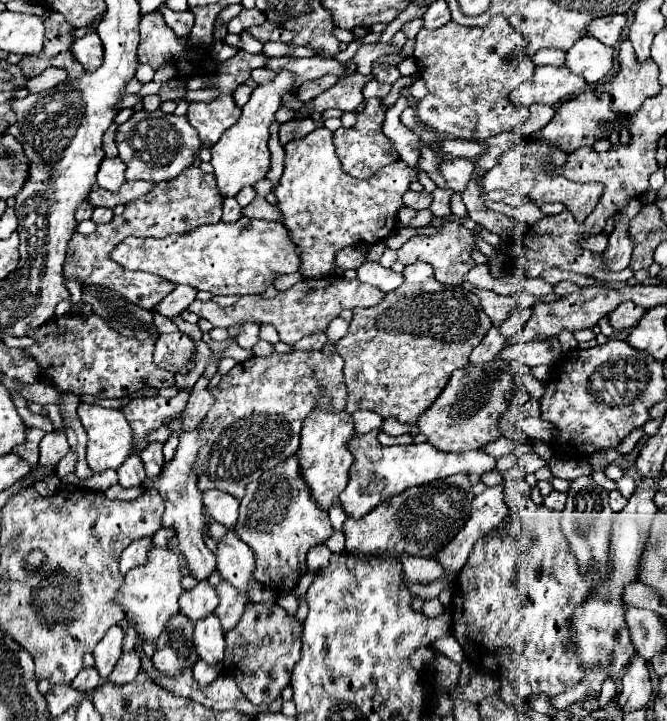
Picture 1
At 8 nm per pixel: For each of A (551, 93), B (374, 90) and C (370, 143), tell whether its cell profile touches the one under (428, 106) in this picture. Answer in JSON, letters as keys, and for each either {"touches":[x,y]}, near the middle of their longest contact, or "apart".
{"A":{"touches":[516,88]},"B":"apart","C":"apart"}

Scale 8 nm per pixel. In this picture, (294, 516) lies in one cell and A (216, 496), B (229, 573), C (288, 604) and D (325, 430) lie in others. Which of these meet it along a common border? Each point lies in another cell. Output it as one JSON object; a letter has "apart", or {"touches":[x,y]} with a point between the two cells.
{"A":{"touches":[238,514]},"B":{"touches":[250,548]},"C":{"touches":[285,592]},"D":{"touches":[308,486]}}

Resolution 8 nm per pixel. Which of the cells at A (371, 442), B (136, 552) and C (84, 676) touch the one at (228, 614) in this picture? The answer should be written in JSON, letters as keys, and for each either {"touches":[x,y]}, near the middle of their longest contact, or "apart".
{"A":"apart","B":"apart","C":"apart"}

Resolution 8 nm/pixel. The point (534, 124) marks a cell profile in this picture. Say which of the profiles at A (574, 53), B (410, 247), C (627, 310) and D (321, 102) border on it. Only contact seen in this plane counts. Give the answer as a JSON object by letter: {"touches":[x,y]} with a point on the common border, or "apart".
{"A":"apart","B":"apart","C":"apart","D":"apart"}

